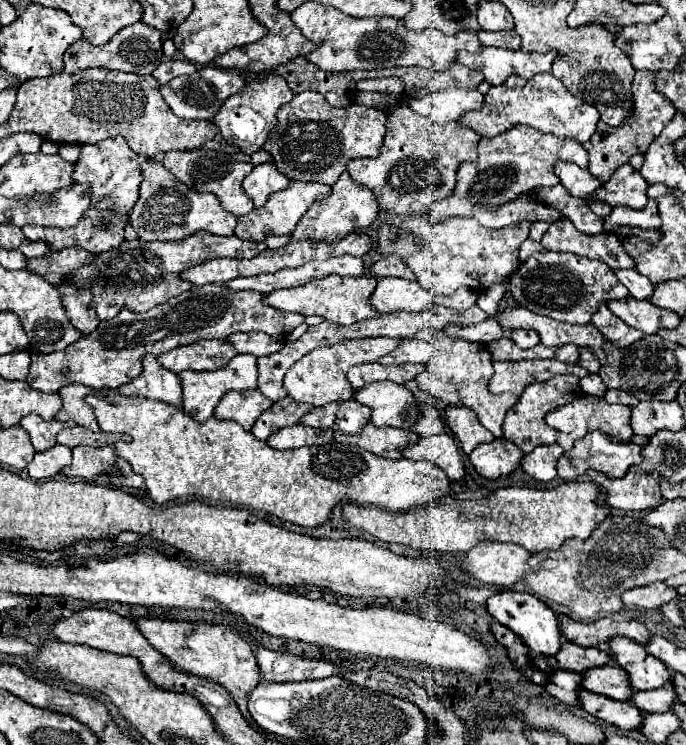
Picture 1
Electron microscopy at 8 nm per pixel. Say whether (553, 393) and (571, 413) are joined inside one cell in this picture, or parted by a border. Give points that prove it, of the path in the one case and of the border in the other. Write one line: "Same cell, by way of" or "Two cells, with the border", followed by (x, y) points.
Two cells, with the border (557, 443), (558, 433), (545, 421), (546, 414), (550, 410), (555, 410), (581, 398), (584, 394)

